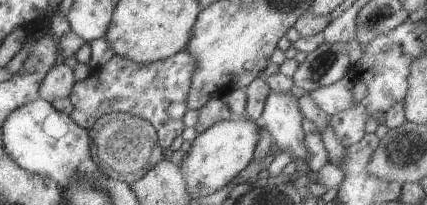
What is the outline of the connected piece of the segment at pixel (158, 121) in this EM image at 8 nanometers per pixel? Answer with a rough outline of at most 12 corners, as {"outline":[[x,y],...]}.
{"outline":[[113,55],[77,79],[69,118],[111,113],[149,122],[167,150],[185,128],[197,60]]}

